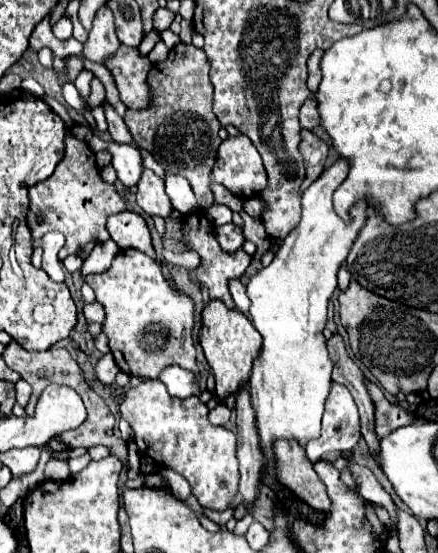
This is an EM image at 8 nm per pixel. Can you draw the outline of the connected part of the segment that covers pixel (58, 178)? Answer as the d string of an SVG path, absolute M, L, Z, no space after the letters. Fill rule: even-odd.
M67 134L65 138L65 158L47 180L29 188L29 198L31 206L27 222L33 238L43 238L51 230L61 232L65 236L65 246L59 250L61 260L65 260L69 254L75 254L87 242L109 240L109 232L105 228L107 218L125 210L123 196L115 190L113 184L103 182L89 144L75 138L73 134Z

